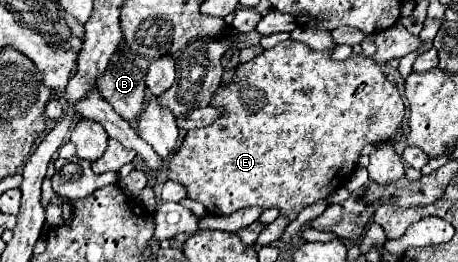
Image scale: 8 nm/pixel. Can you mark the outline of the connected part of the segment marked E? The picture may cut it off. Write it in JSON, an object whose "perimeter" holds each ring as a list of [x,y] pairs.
{"perimeter":[[[285,40],[285,42],[277,44],[271,50],[263,50],[253,60],[249,60],[245,64],[239,64],[235,68],[233,82],[227,88],[219,88],[217,90],[217,94],[213,96],[211,106],[221,106],[225,110],[223,116],[217,122],[213,122],[213,124],[209,124],[205,128],[187,132],[181,148],[177,150],[177,154],[169,162],[169,178],[179,182],[179,184],[183,184],[185,190],[187,190],[187,196],[191,200],[201,202],[207,208],[207,214],[225,216],[225,214],[233,214],[233,212],[249,208],[249,206],[261,206],[263,210],[277,206],[279,214],[289,218],[291,222],[297,218],[297,214],[303,208],[307,208],[307,206],[311,206],[311,204],[315,204],[319,200],[325,200],[329,194],[333,194],[335,190],[345,186],[351,180],[351,176],[353,176],[353,172],[357,168],[357,160],[361,156],[361,150],[367,144],[387,142],[399,130],[403,114],[405,114],[405,106],[403,106],[403,100],[401,100],[397,88],[383,76],[379,64],[373,58],[367,58],[367,56],[359,54],[359,56],[351,56],[351,58],[339,62],[339,60],[331,60],[331,52],[313,52],[305,44],[299,44],[299,42],[293,42],[293,40]]]}

